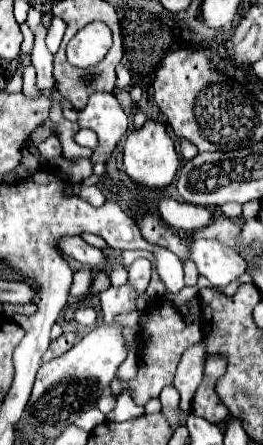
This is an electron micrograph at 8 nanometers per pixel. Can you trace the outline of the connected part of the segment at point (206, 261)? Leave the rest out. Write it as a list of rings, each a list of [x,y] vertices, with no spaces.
[[[194,239],[190,259],[212,285],[228,285],[246,273],[246,261],[218,239]]]

